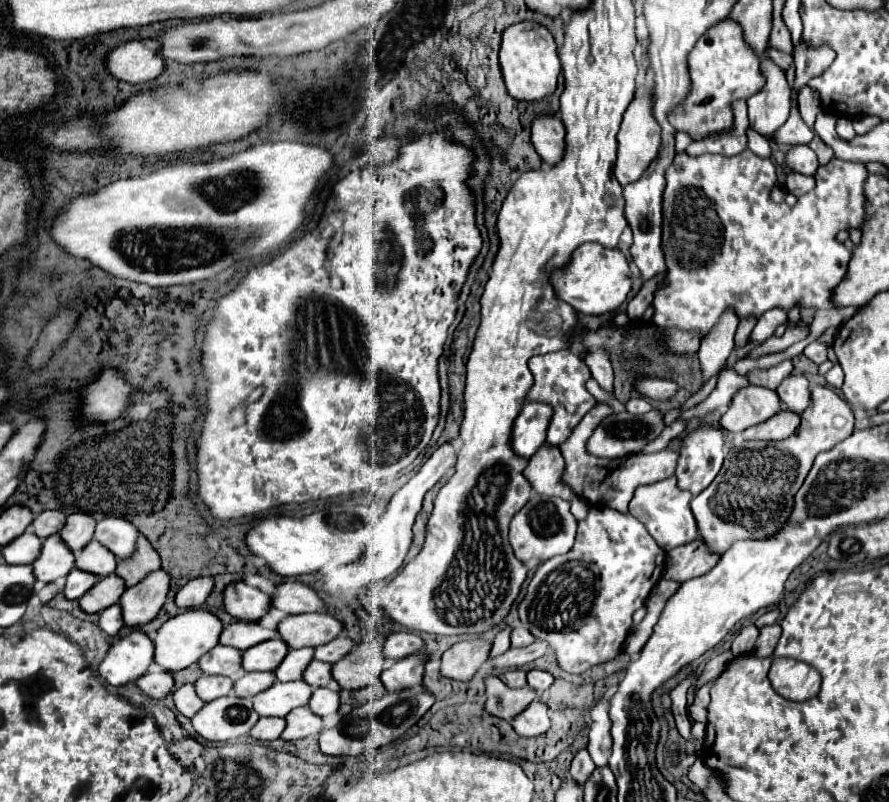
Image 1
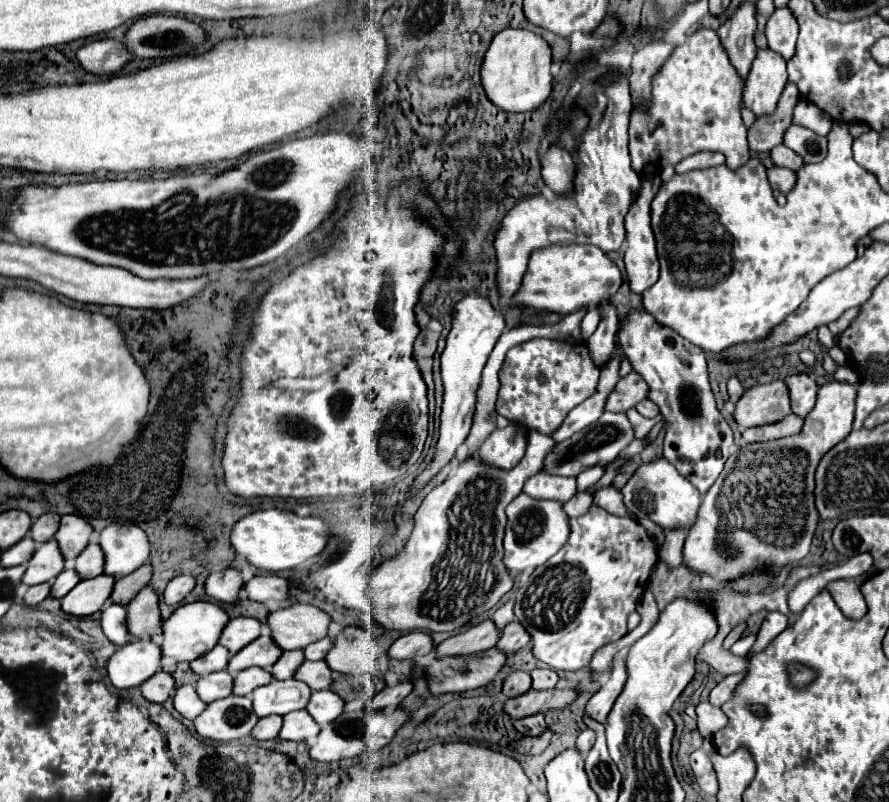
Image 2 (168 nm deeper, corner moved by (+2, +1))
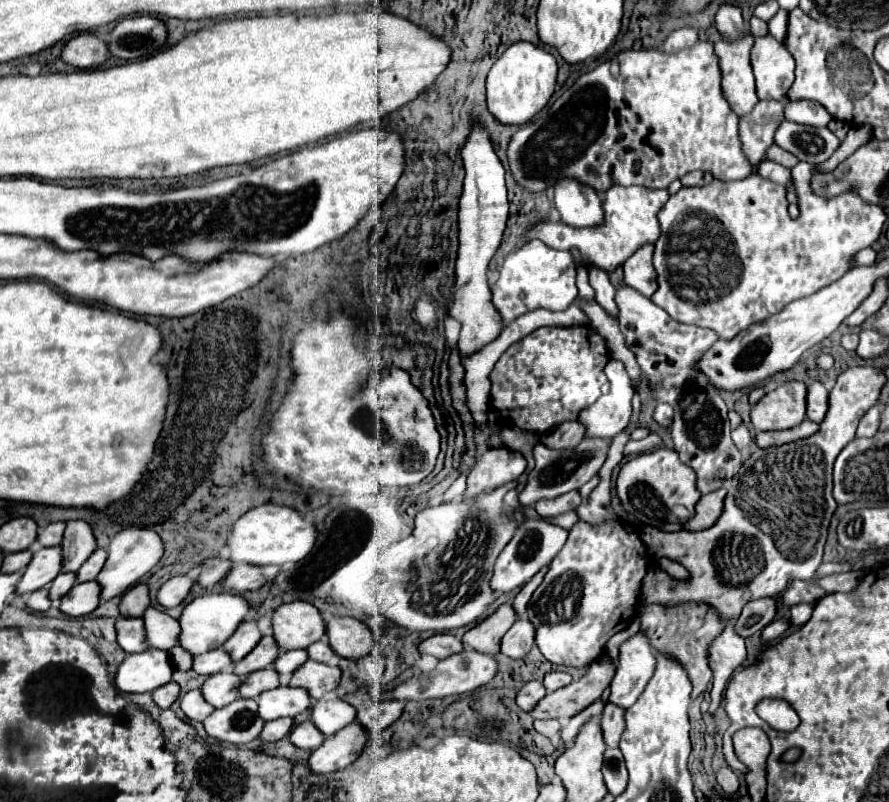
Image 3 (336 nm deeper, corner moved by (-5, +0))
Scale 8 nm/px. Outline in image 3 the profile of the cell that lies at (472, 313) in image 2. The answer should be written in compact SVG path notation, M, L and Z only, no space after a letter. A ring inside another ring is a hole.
M475 125L469 135L463 151L465 163L465 183L463 195L459 201L459 257L455 265L455 291L449 305L449 317L461 323L457 351L461 357L469 357L491 343L503 331L503 321L491 305L491 287L487 279L487 265L495 255L501 235L507 223L507 187L505 187L505 169L499 157L493 151L493 145L487 137L483 125Z

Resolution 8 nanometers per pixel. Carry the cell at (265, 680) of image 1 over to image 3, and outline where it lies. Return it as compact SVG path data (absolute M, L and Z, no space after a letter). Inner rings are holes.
M267 667L267 669L259 669L251 675L247 675L247 679L243 681L241 685L241 697L249 697L249 699L255 699L259 697L263 691L267 689L275 689L279 685L279 675L273 667Z

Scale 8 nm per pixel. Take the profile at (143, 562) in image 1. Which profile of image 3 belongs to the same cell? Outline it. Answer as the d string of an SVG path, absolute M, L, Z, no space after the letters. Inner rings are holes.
M145 583L127 589L119 603L119 611L123 617L143 617L143 611L147 607L149 607L149 587Z

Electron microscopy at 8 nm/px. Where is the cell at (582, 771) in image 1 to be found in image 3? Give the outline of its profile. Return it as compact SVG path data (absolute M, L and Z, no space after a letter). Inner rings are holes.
M607 705L601 715L601 731L607 747L617 747L619 737L623 733L623 709L617 709L615 705Z

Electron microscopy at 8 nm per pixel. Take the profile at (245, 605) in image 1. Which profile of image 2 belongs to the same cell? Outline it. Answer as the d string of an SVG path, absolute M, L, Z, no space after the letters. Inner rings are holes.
M224 568L220 572L212 572L206 578L206 594L218 602L234 604L238 600L240 584L244 584L240 572L236 568Z

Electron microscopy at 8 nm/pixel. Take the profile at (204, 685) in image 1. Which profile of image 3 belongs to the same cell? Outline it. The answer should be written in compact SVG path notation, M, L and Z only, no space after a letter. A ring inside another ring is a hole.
M215 673L207 677L207 681L201 687L201 693L207 699L207 703L211 703L213 707L225 707L227 703L239 697L239 685L241 685L239 675Z

